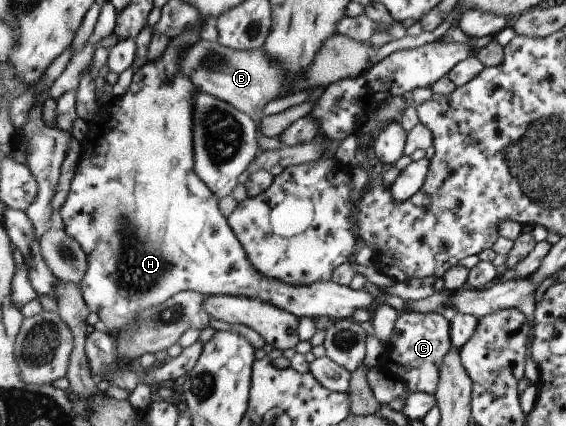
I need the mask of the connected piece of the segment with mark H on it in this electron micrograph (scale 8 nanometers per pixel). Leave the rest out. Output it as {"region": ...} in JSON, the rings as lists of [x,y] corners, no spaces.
{"region":[[[201,20],[200,24],[197,26],[185,28],[181,34],[173,37],[169,42],[169,47],[167,48],[165,54],[157,60],[157,62],[147,63],[141,70],[134,73],[132,77],[132,82],[128,88],[128,91],[116,97],[113,102],[109,105],[100,107],[95,115],[93,122],[90,122],[90,132],[88,133],[87,141],[84,143],[83,156],[81,157],[81,162],[79,163],[79,168],[75,173],[74,179],[71,183],[71,188],[67,197],[67,202],[62,208],[61,218],[64,223],[64,228],[73,237],[76,238],[85,250],[87,254],[88,262],[90,263],[89,270],[87,271],[87,276],[80,282],[81,290],[83,291],[83,296],[90,312],[95,312],[100,320],[106,325],[107,330],[113,335],[117,332],[123,332],[123,330],[131,330],[141,312],[145,308],[149,309],[153,306],[157,306],[167,302],[169,298],[179,294],[183,291],[193,291],[207,295],[233,295],[233,296],[246,296],[254,299],[261,299],[263,302],[268,302],[291,312],[295,316],[302,318],[318,318],[318,317],[329,317],[338,319],[352,319],[353,313],[356,310],[366,310],[372,312],[372,310],[382,301],[382,297],[372,288],[366,287],[360,290],[352,290],[351,288],[341,285],[338,282],[317,282],[313,286],[299,286],[293,284],[287,284],[287,282],[281,282],[281,280],[275,280],[275,278],[267,278],[263,276],[252,262],[249,262],[249,257],[247,252],[245,252],[244,244],[241,244],[239,238],[237,238],[236,232],[233,232],[233,228],[229,226],[228,218],[225,218],[219,210],[219,198],[217,198],[216,193],[209,188],[205,181],[201,180],[199,174],[195,173],[195,151],[196,145],[193,134],[193,108],[195,108],[195,96],[199,92],[198,89],[193,84],[193,80],[183,74],[179,62],[181,62],[181,54],[197,44],[201,40],[201,29],[204,22]]]}

